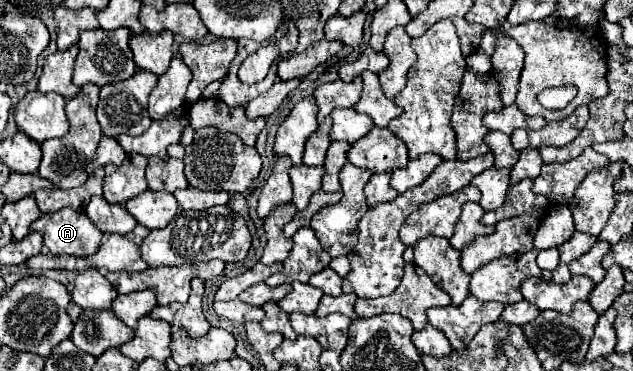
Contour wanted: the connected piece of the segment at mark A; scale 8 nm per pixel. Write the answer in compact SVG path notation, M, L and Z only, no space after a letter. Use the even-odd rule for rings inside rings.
M60 209L56 213L42 215L30 225L30 229L42 233L50 255L88 257L96 253L104 235L94 227L84 211L72 209Z

